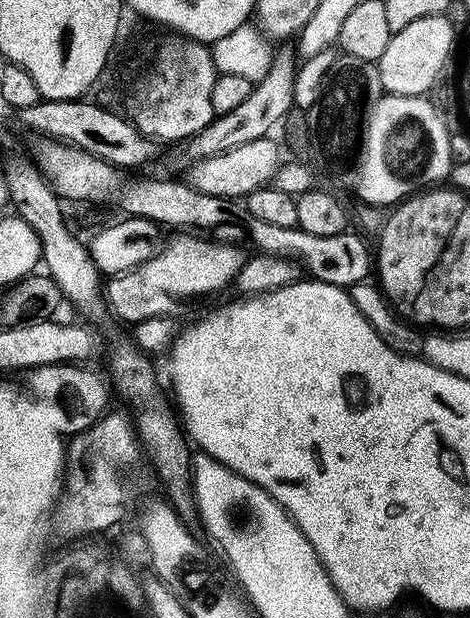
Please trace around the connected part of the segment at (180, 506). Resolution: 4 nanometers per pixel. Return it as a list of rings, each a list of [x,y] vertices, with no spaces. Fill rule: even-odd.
[[[136,345],[117,347],[109,355],[107,374],[112,386],[121,390],[123,398],[129,402],[128,410],[135,420],[137,437],[144,454],[153,462],[165,486],[164,498],[170,507],[177,512],[182,523],[193,529],[198,526],[197,499],[193,496],[193,460],[189,455],[190,440],[179,422],[178,412],[174,404],[165,400],[163,392],[157,388],[157,375],[153,372],[153,363],[148,354]],[[133,410],[133,411],[132,411]]]

